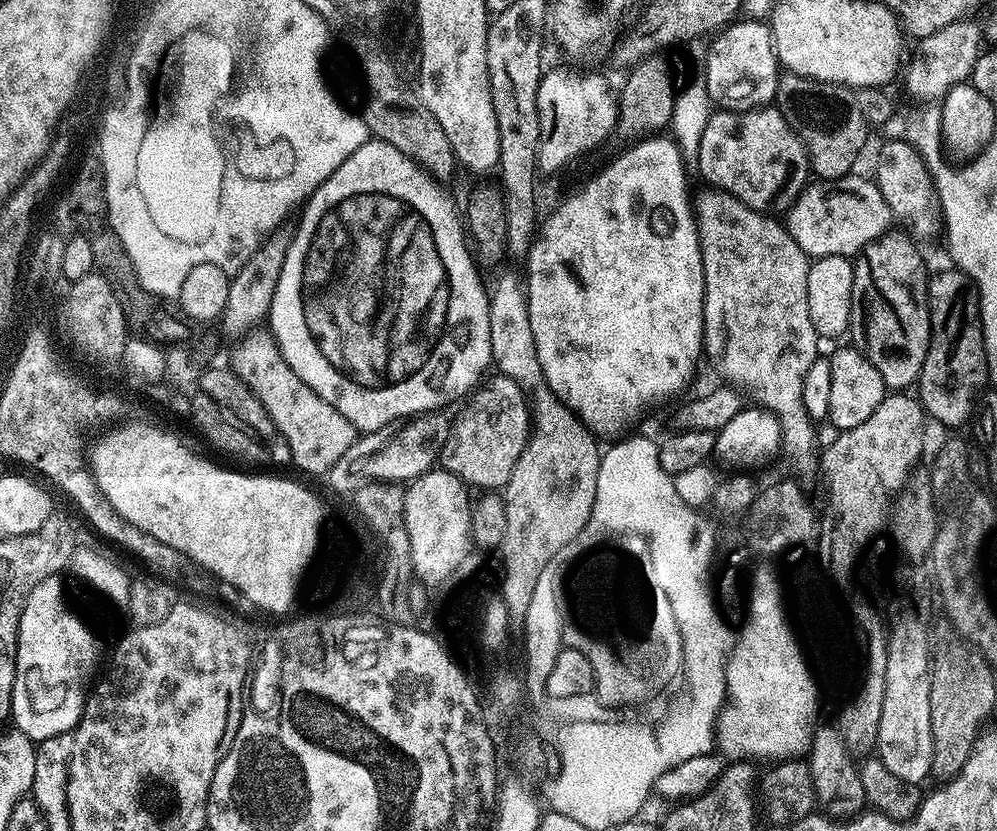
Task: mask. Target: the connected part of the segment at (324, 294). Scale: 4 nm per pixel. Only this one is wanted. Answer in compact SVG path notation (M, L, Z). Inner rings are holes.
M370 138L361 148L354 150L354 154L350 154L350 158L346 158L346 162L342 162L342 166L338 166L338 170L334 170L334 174L323 180L307 198L303 205L304 213L295 225L295 236L286 254L277 289L274 290L271 311L266 320L272 337L282 350L282 358L286 358L290 370L294 370L294 374L298 374L298 378L302 378L302 382L306 382L314 394L318 394L318 398L330 402L338 414L346 417L364 434L387 429L405 418L444 410L451 400L459 401L467 397L481 383L482 377L489 371L487 368L492 364L488 305L490 292L486 284L484 288L476 273L478 264L466 243L466 228L461 213L460 216L456 213L455 202L444 193L439 183L441 181L435 175L415 164L394 146L384 140Z

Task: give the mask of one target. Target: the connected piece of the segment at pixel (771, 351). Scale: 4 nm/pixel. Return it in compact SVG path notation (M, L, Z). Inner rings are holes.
M713 187L710 192L695 193L694 196L694 215L696 217L696 233L700 239L700 254L702 258L702 270L704 271L704 347L703 355L712 363L712 368L721 376L725 385L731 386L736 392L747 395L753 405L759 406L768 413L772 413L780 427L780 442L782 452L785 456L796 463L796 468L800 472L817 471L818 468L818 448L816 452L816 428L817 425L810 418L810 414L806 410L806 406L802 402L802 382L806 378L806 370L810 370L810 366L818 359L816 352L816 343L818 337L814 330L814 322L810 322L810 306L806 302L806 274L810 257L802 250L802 246L798 246L798 242L794 242L792 235L788 233L787 227L783 223L780 224L770 217L764 216L763 211L746 206L737 196L732 196L728 192L724 192L721 188Z

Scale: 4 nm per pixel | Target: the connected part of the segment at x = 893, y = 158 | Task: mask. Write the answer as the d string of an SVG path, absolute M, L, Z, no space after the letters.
M892 140L880 152L880 161L876 164L874 179L886 206L892 211L897 221L901 220L903 227L917 241L923 242L931 236L941 235L942 209L940 206L940 193L936 190L936 183L920 149L915 143L904 140Z

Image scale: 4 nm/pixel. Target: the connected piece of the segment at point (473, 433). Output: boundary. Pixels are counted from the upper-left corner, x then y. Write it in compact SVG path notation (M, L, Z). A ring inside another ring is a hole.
M492 374L463 404L464 409L457 414L456 420L454 416L451 421L448 437L438 457L439 467L454 474L473 489L503 489L528 441L530 413L524 391L518 386L518 382Z

